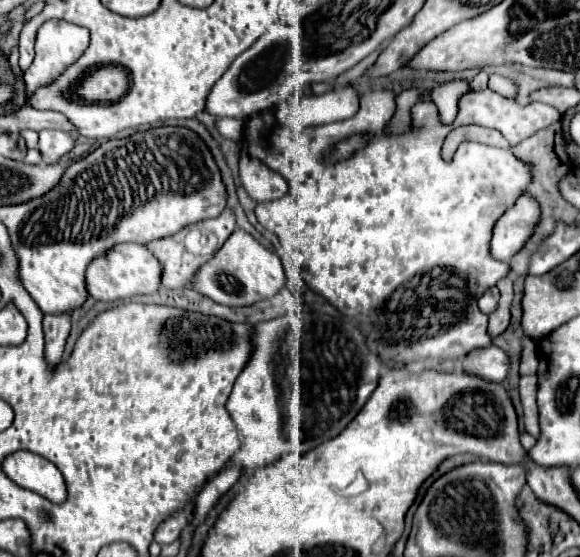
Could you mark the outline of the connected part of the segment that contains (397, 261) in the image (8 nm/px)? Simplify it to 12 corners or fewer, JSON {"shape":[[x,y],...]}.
{"shape":[[392,92],[248,152],[256,206],[310,290],[404,366],[490,348],[494,222],[530,184],[508,150],[560,112],[468,92],[382,130]]}

